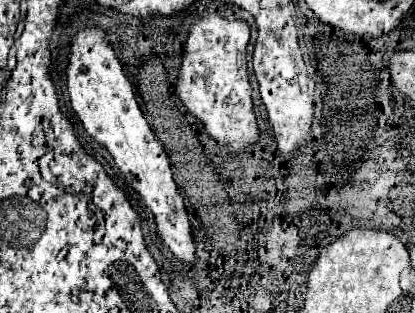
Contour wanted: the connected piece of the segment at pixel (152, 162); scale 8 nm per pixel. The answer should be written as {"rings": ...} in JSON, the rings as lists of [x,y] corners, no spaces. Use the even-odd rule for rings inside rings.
{"rings":[[[89,27],[83,29],[75,35],[75,43],[71,45],[71,55],[69,55],[69,67],[67,67],[67,87],[69,87],[69,95],[71,95],[71,105],[77,113],[77,117],[81,119],[85,131],[97,139],[101,145],[107,147],[107,151],[111,153],[111,157],[115,159],[117,167],[121,169],[121,173],[125,173],[125,177],[129,179],[129,183],[133,185],[133,189],[141,195],[141,199],[145,201],[145,205],[153,211],[159,211],[159,221],[155,217],[157,223],[157,231],[161,241],[185,263],[185,265],[193,265],[195,263],[195,243],[193,243],[193,235],[191,235],[191,225],[189,225],[189,217],[187,217],[187,209],[185,203],[177,191],[177,185],[173,181],[173,173],[171,173],[171,165],[169,165],[169,157],[163,151],[161,143],[155,139],[151,127],[147,125],[147,119],[143,117],[137,101],[135,101],[135,93],[133,87],[129,83],[129,79],[123,75],[121,63],[117,61],[105,33],[97,27]]]}

